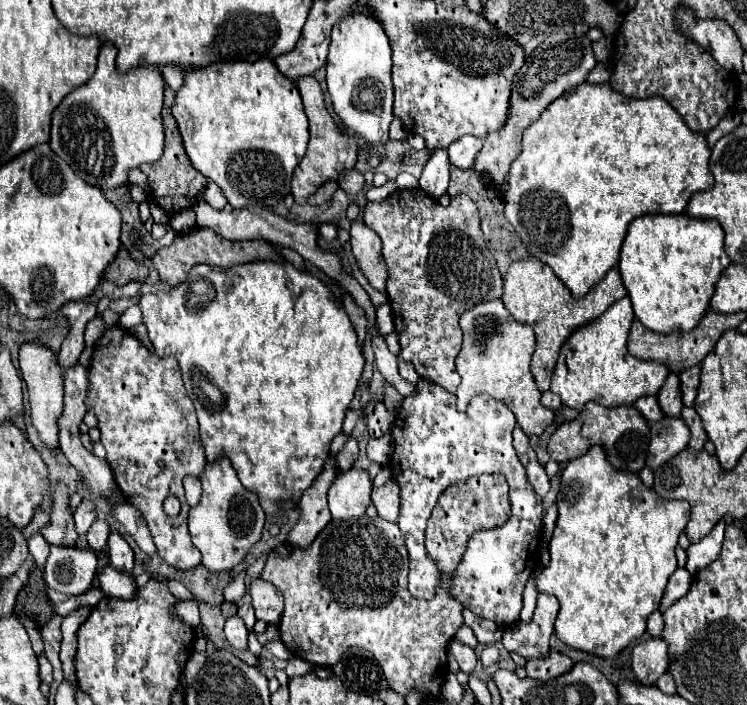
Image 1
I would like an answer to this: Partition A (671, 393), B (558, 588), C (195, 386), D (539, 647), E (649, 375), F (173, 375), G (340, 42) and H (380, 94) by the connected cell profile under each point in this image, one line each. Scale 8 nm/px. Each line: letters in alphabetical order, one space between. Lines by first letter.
A
B
C
D
E
F
G H

